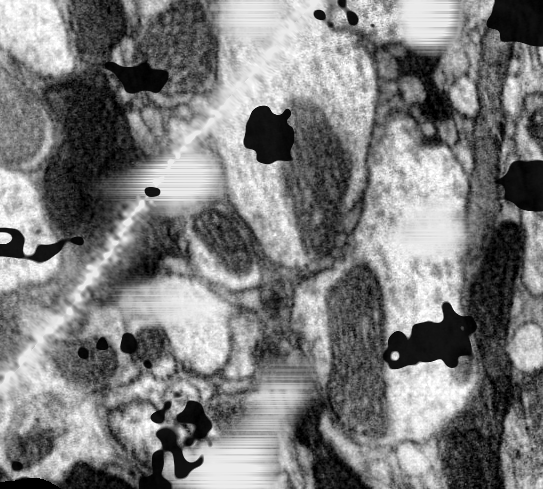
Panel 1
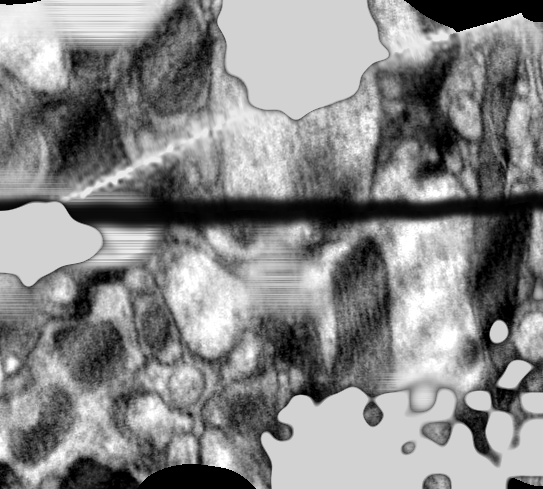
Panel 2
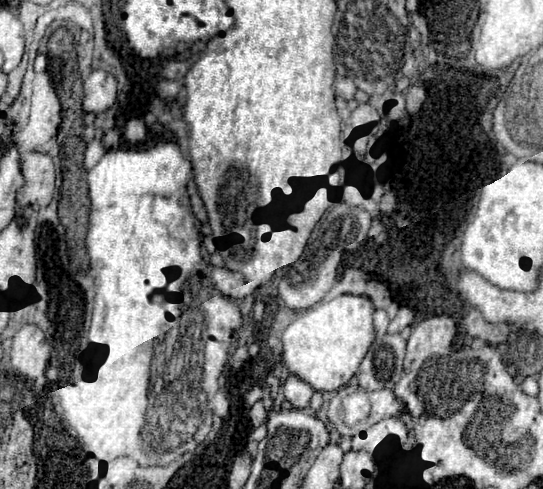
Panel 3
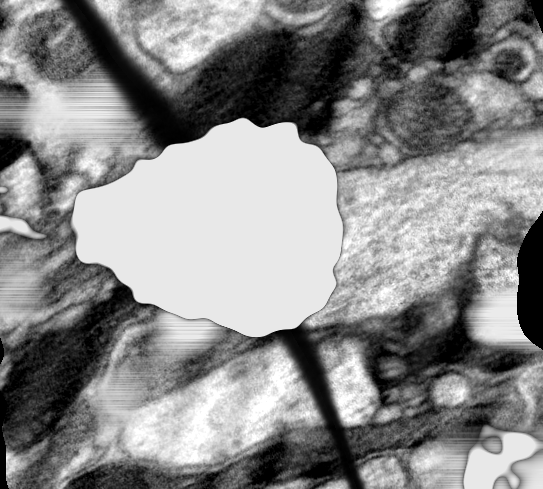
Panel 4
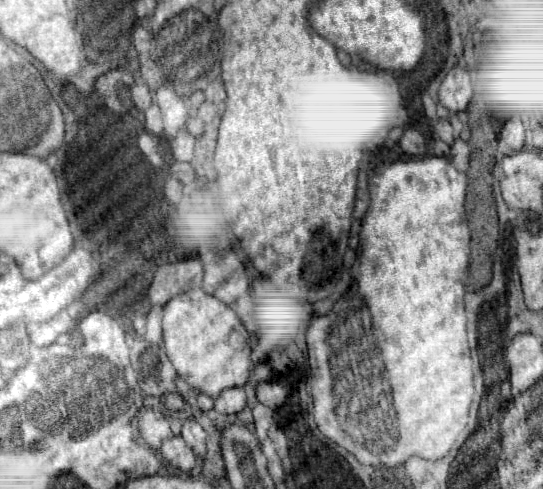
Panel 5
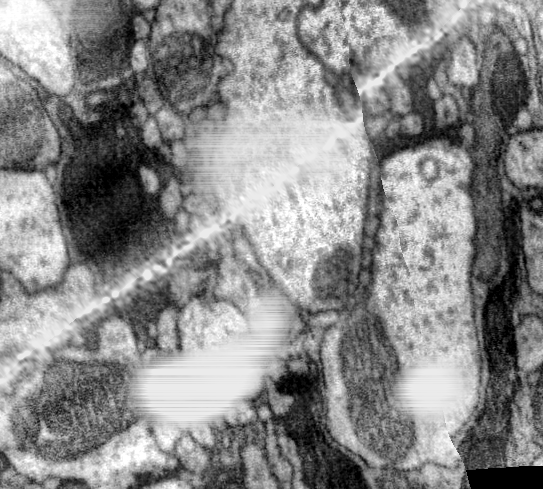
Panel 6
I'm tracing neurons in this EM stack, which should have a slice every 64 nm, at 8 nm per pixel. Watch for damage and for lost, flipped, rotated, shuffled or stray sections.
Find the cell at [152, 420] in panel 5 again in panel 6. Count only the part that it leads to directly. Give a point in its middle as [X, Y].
[166, 432]

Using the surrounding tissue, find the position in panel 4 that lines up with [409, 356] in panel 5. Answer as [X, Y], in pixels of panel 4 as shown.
[223, 394]

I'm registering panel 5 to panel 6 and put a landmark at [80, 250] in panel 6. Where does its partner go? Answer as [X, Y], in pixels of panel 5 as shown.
[85, 231]

